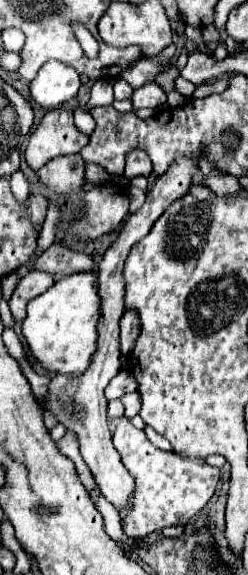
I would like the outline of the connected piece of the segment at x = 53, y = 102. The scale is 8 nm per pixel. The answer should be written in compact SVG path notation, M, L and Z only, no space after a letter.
M50 61L42 65L36 79L30 83L32 99L46 109L54 109L72 97L76 97L80 89L78 73L58 61Z

